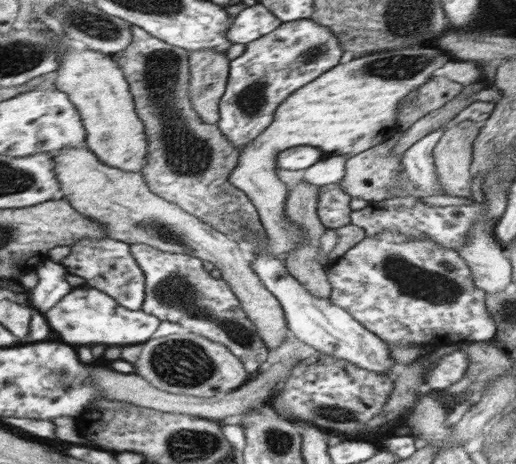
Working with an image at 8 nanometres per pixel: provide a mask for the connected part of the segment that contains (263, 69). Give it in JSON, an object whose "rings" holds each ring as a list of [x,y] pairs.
{"rings":[[[308,19],[280,23],[266,36],[246,44],[244,53],[231,60],[230,80],[220,102],[219,129],[240,149],[260,136],[275,118],[277,110],[288,96],[310,80],[338,64],[342,46],[326,25]]]}

